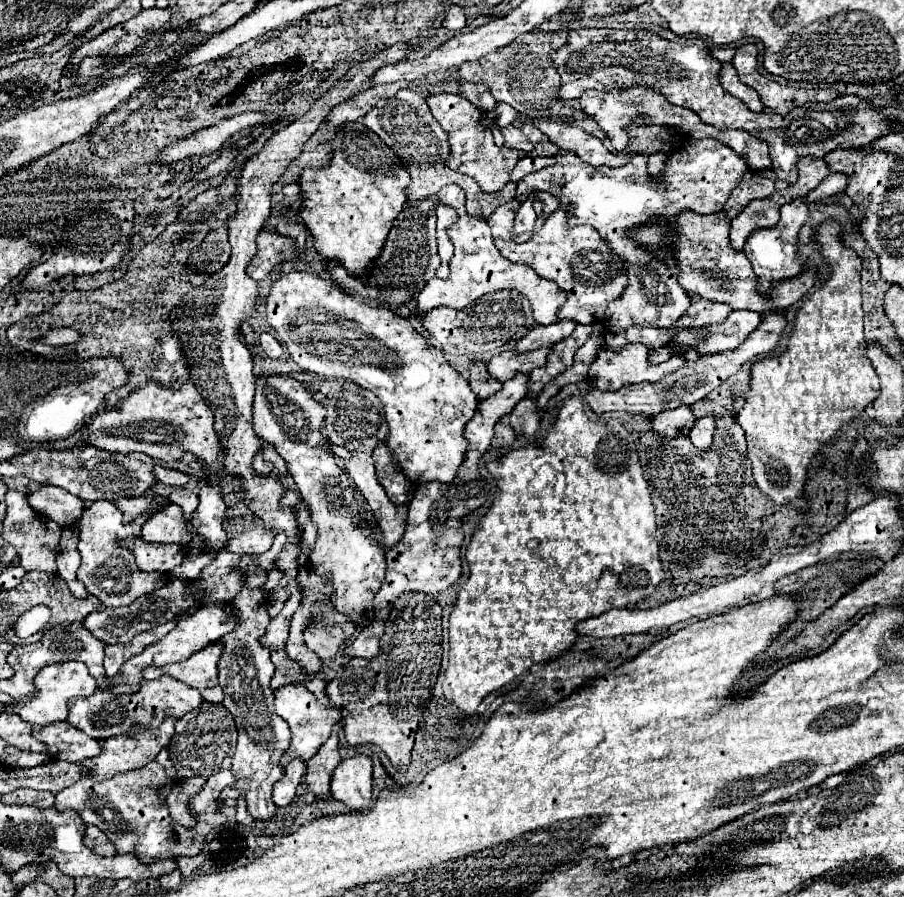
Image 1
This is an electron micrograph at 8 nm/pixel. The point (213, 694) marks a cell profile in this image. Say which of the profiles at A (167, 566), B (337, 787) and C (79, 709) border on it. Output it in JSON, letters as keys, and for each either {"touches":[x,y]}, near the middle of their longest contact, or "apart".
{"A":"apart","B":"apart","C":{"touches":[180,682]}}

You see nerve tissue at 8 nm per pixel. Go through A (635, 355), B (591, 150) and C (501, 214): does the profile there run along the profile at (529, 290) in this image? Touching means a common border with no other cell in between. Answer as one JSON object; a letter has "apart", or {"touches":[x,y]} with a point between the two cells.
{"A":"apart","B":"apart","C":{"touches":[490,229]}}

